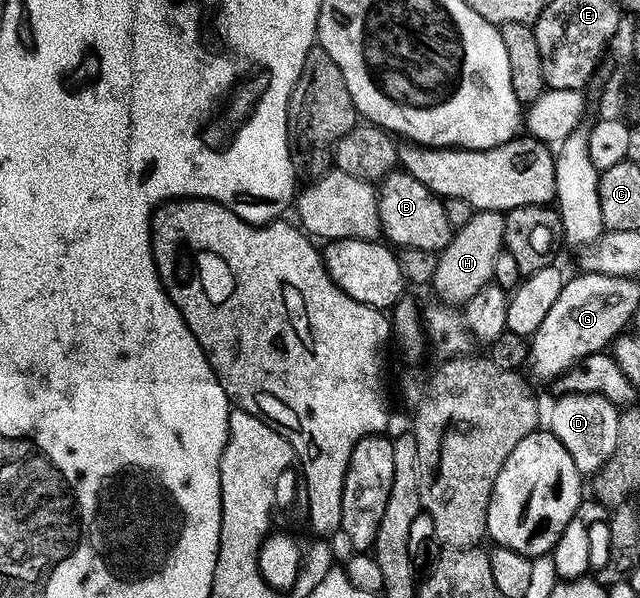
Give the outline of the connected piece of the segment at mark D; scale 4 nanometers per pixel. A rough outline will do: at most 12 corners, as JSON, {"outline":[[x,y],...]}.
{"outline":[[566,392],[548,431],[583,474],[600,472],[621,438],[618,405]]}

